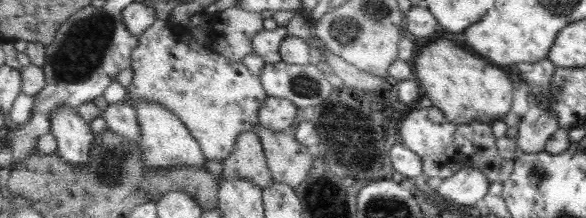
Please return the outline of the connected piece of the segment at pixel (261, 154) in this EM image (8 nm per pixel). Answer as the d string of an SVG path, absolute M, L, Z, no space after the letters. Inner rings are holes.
M249 132L241 135L237 141L236 151L224 161L223 165L221 177L225 181L245 178L262 190L274 182L261 137L257 133Z

